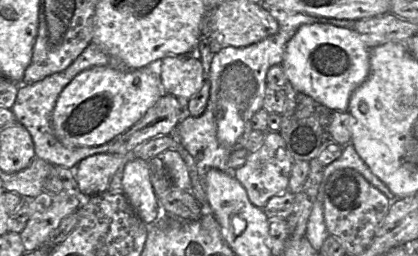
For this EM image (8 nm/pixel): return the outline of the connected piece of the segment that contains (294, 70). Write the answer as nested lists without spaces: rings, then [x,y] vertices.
[[[327,23],[302,25],[286,45],[281,66],[293,86],[332,111],[348,111],[352,93],[366,80],[370,48],[349,28]]]

